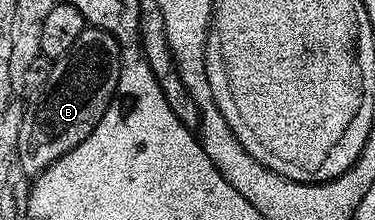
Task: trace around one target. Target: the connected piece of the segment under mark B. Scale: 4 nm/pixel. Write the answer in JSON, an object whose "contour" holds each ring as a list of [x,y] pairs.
{"contour":[[[86,26],[72,49],[52,61],[50,74],[35,93],[36,101],[31,101],[22,118],[22,130],[18,130],[18,158],[25,177],[39,176],[98,126],[98,118],[102,118],[116,93],[121,55],[121,41],[106,30]]]}

